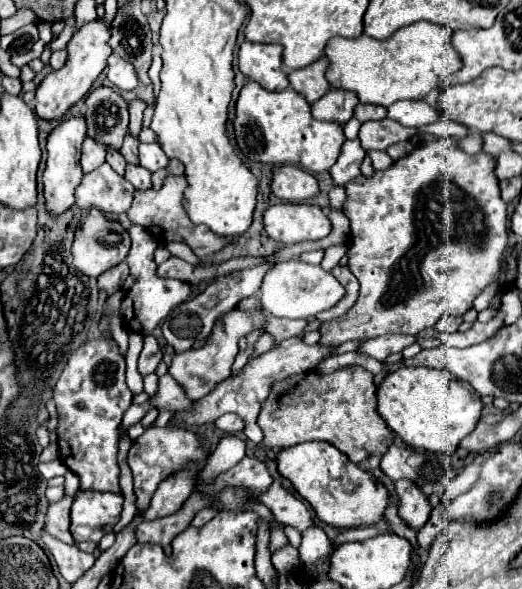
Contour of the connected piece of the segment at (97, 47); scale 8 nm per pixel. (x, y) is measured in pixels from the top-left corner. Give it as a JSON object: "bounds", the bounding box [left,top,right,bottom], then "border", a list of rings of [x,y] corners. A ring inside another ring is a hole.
{"bounds":[36,18,112,120],"border":[[[102,18],[86,24],[82,30],[78,30],[72,36],[72,40],[66,46],[68,48],[66,66],[58,72],[48,74],[40,82],[40,86],[36,88],[36,114],[38,114],[38,118],[42,118],[42,120],[62,118],[78,100],[82,100],[88,94],[94,80],[104,70],[108,56],[112,54],[112,50],[108,46],[108,38],[110,38],[110,26],[106,26]]]}

